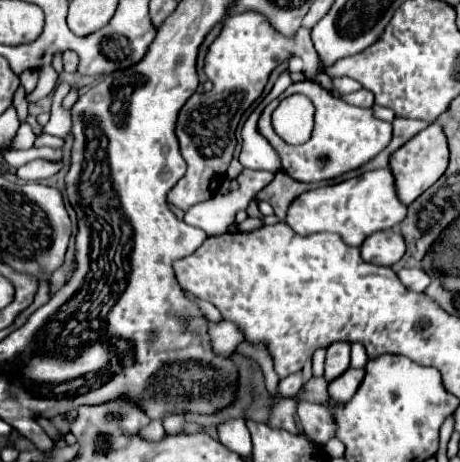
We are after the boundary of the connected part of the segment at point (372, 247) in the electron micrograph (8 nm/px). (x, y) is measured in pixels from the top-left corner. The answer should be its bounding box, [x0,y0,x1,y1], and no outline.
[360,230,404,266]

